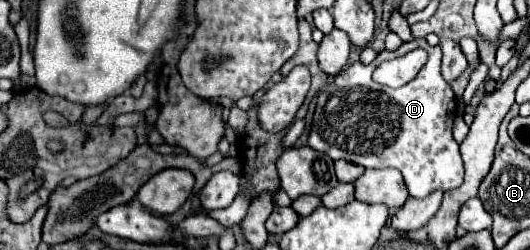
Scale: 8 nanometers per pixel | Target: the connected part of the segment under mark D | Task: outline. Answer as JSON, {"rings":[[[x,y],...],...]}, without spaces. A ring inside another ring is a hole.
{"rings":[[[413,39],[397,51],[381,51],[371,65],[355,61],[319,91],[307,145],[335,161],[345,159],[367,169],[395,167],[403,173],[407,191],[413,197],[427,197],[433,189],[455,189],[463,181],[459,143],[451,135],[458,100],[443,79],[441,63],[441,47],[427,45],[425,39]],[[417,47],[429,53],[429,61],[411,83],[401,89],[391,89],[371,79],[377,65],[403,57]]]}

